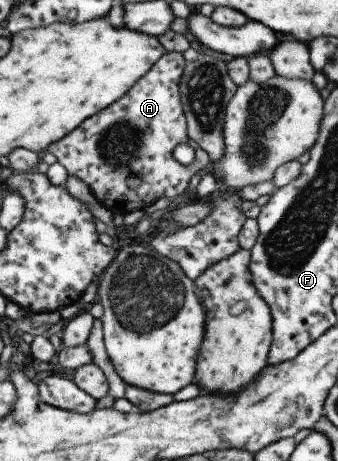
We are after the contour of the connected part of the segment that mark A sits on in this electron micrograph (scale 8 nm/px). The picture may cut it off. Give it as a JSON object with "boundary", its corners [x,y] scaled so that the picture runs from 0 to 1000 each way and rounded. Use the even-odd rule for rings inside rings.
{"boundary":[[[518,113],[485,117],[485,128],[438,158],[367,213],[352,215],[320,241],[278,249],[260,267],[243,267],[237,280],[157,310],[142,328],[157,332],[183,358],[201,364],[213,380],[251,393],[293,440],[325,453],[337,466],[373,466],[399,453],[429,456],[456,445],[467,432],[521,430],[550,416],[559,395],[589,371],[609,369],[621,358],[618,338],[601,328],[553,289],[553,260],[536,228],[533,171],[550,148],[544,119]],[[530,312],[559,312],[577,330],[580,343],[562,360],[538,360],[515,347],[509,328]],[[408,380],[423,399],[408,410],[379,401],[379,388]]]}

